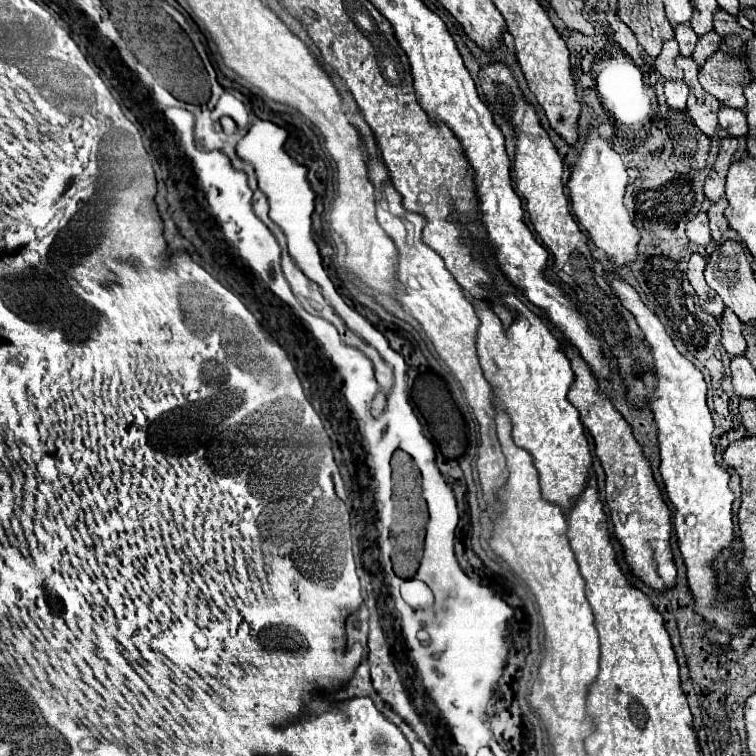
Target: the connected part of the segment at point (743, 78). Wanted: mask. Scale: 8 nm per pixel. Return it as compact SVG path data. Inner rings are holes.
M716 51L700 69L700 85L714 95L722 105L746 109L746 97L742 89L752 81L752 75L744 61L734 55Z

